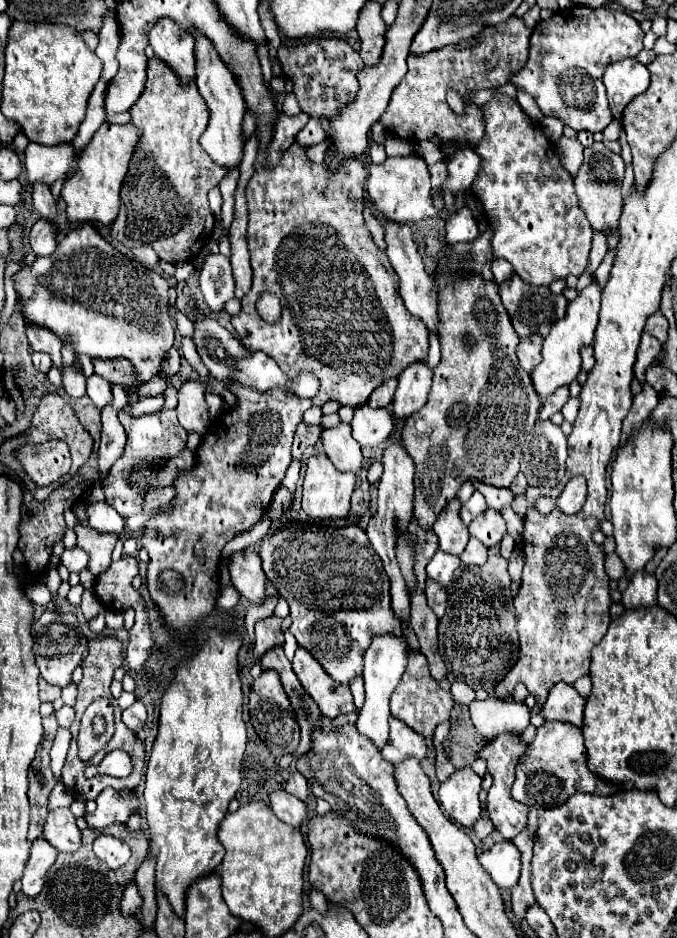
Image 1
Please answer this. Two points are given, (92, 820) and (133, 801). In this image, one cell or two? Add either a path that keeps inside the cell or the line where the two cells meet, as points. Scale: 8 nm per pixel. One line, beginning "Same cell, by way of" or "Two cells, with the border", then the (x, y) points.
Same cell, by way of (111, 810)

